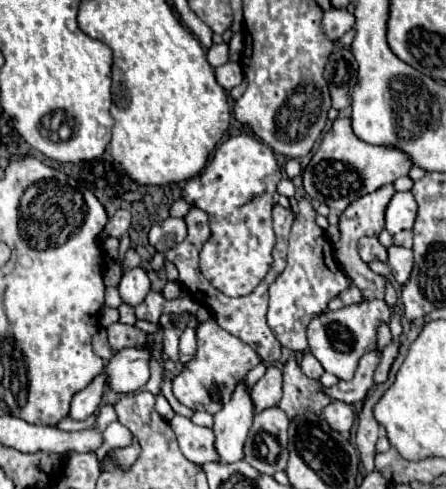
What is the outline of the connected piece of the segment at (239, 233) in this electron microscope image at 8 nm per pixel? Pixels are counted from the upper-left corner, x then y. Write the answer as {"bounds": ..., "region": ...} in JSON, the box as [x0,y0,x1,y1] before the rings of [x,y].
{"bounds":[181,135,281,297],"region":[[[237,135],[221,143],[205,171],[189,179],[181,191],[181,199],[209,215],[211,235],[201,249],[199,267],[205,279],[229,297],[249,295],[273,263],[271,199],[279,181],[281,169],[273,151],[251,135]]]}

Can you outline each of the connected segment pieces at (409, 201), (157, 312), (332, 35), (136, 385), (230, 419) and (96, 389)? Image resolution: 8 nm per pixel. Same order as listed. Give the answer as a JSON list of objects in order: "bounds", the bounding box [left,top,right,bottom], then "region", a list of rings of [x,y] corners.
[{"bounds":[385,191,417,235],"region":[[[411,191],[395,193],[385,209],[385,229],[395,235],[403,229],[411,229],[417,217],[417,203]]]},{"bounds":[135,291,165,323],"region":[[[149,291],[145,301],[135,307],[137,319],[145,319],[145,321],[151,321],[151,323],[155,323],[161,317],[163,311],[165,311],[165,297],[157,291]]]},{"bounds":[323,9,355,39],"region":[[[347,9],[337,11],[325,11],[323,17],[323,31],[329,39],[341,39],[349,29],[355,27],[355,17]]]},{"bounds":[105,349,151,393],"region":[[[139,349],[117,351],[105,365],[109,391],[113,393],[139,391],[149,379],[149,355],[151,351]]]},{"bounds":[213,381,253,465],"region":[[[241,381],[231,401],[219,413],[215,413],[213,433],[215,433],[215,451],[219,455],[217,463],[223,465],[237,463],[245,457],[243,445],[251,429],[251,419],[253,419],[251,397],[245,391],[245,383]]]},{"bounds":[69,375,107,421],"region":[[[103,375],[95,377],[83,391],[73,395],[69,417],[75,419],[75,421],[83,421],[83,419],[95,415],[95,411],[99,409],[99,403],[101,403],[101,397],[103,397],[105,389],[107,387],[103,387]]]}]

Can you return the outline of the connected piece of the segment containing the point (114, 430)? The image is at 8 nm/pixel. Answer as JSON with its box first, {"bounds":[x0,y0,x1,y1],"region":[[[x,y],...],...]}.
{"bounds":[95,421,131,463],"region":[[[115,421],[115,423],[111,423],[111,425],[107,427],[107,431],[103,433],[103,439],[105,439],[103,447],[99,447],[99,451],[95,451],[99,463],[103,461],[105,453],[107,453],[113,445],[127,445],[127,443],[129,443],[127,439],[131,439],[131,431],[129,431],[127,427],[123,427],[121,423]]]}

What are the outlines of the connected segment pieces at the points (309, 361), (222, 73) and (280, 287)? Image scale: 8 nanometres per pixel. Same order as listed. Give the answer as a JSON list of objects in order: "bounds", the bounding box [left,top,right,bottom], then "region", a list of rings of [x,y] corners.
[{"bounds":[301,351,325,379],"region":[[[305,351],[305,355],[301,357],[301,371],[303,371],[309,379],[319,379],[319,377],[325,373],[323,365],[321,365],[309,351]]]},{"bounds":[215,63,243,91],"region":[[[225,63],[221,67],[215,69],[215,77],[217,77],[217,83],[225,89],[225,91],[231,91],[233,87],[237,87],[241,81],[243,81],[243,71],[241,71],[241,65],[239,63]]]},{"bounds":[267,199,351,353],"region":[[[307,199],[299,201],[299,217],[295,219],[289,233],[289,255],[285,271],[269,287],[269,313],[267,325],[277,337],[277,341],[297,353],[307,349],[307,325],[315,315],[327,309],[327,303],[337,297],[343,289],[351,285],[351,279],[339,271],[337,265],[327,265],[325,261],[325,231],[315,223],[315,209]]]}]

